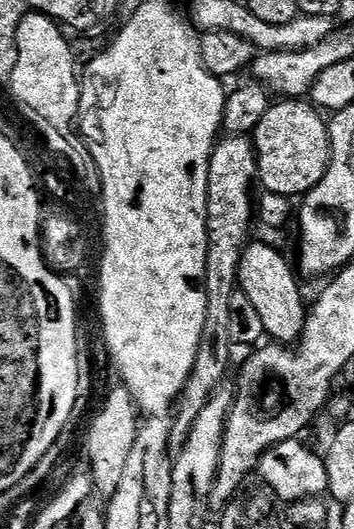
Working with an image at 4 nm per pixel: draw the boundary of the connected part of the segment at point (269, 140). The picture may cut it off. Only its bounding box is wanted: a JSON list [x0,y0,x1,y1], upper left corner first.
[252,98,330,198]

